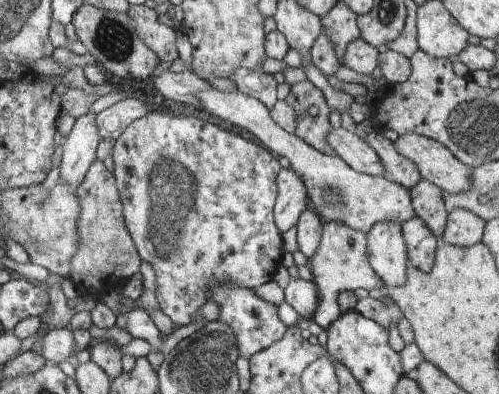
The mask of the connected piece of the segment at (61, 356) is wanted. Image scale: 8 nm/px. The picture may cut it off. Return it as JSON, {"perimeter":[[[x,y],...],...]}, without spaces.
{"perimeter":[[[66,327],[52,329],[49,333],[45,334],[41,344],[41,355],[47,362],[53,364],[63,362],[73,362],[75,360],[76,343],[73,331]]]}

